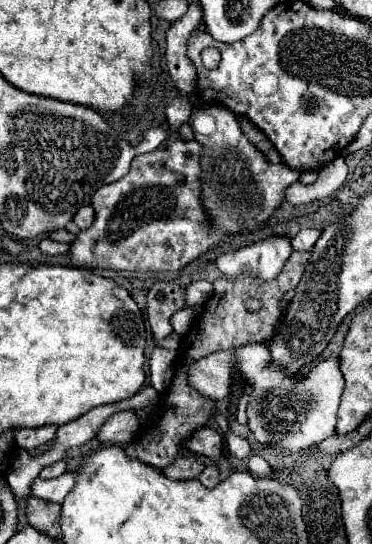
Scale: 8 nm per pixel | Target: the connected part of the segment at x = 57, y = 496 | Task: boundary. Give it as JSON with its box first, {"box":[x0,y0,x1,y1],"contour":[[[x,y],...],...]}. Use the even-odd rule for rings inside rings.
{"box":[32,473,76,503],"contour":[[[64,473],[56,479],[36,479],[32,483],[32,495],[46,499],[46,501],[54,501],[54,503],[62,503],[64,497],[68,495],[68,491],[74,487],[74,477],[76,473]]]}

